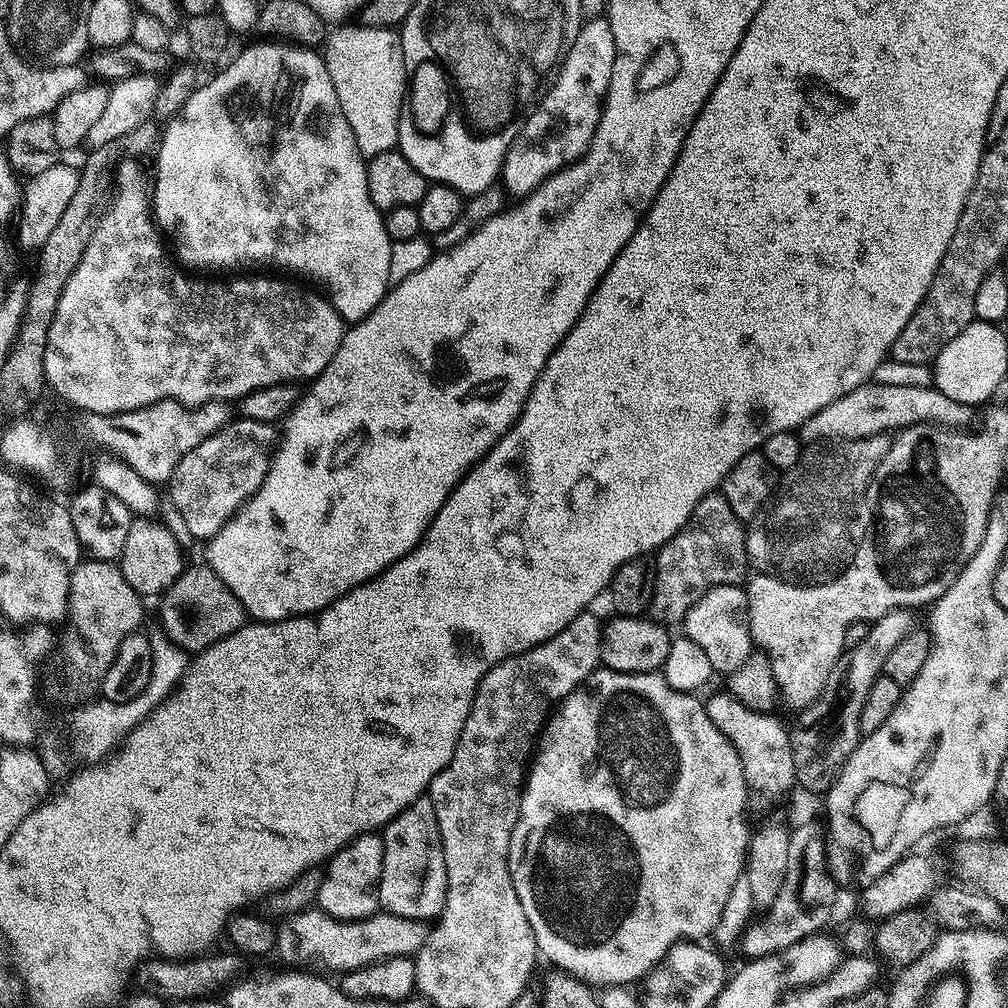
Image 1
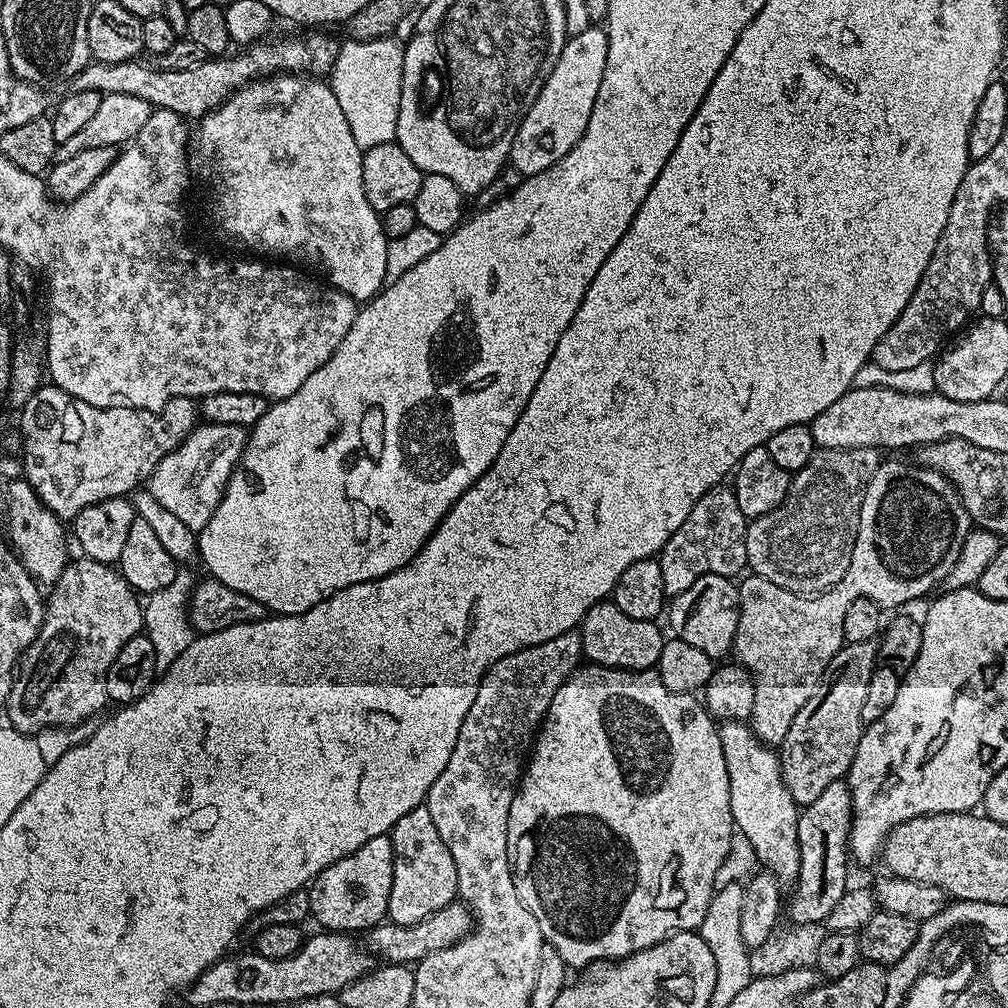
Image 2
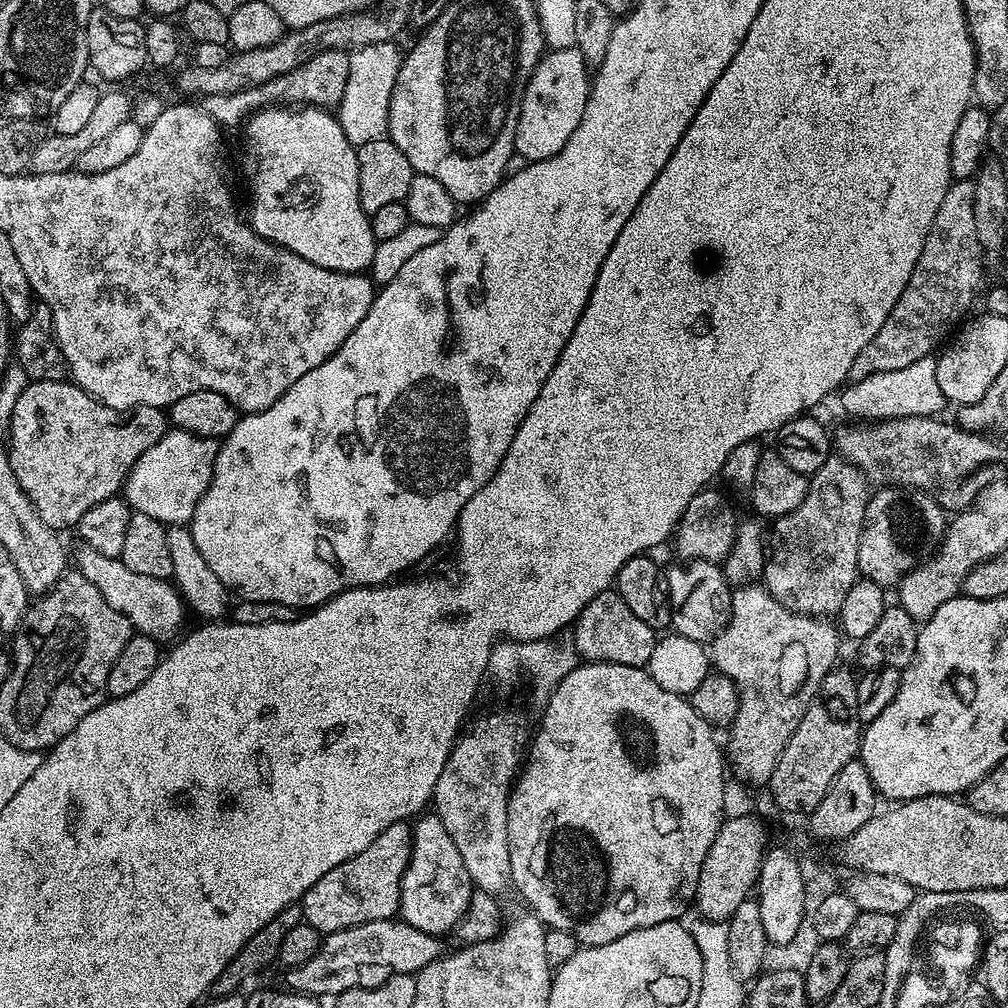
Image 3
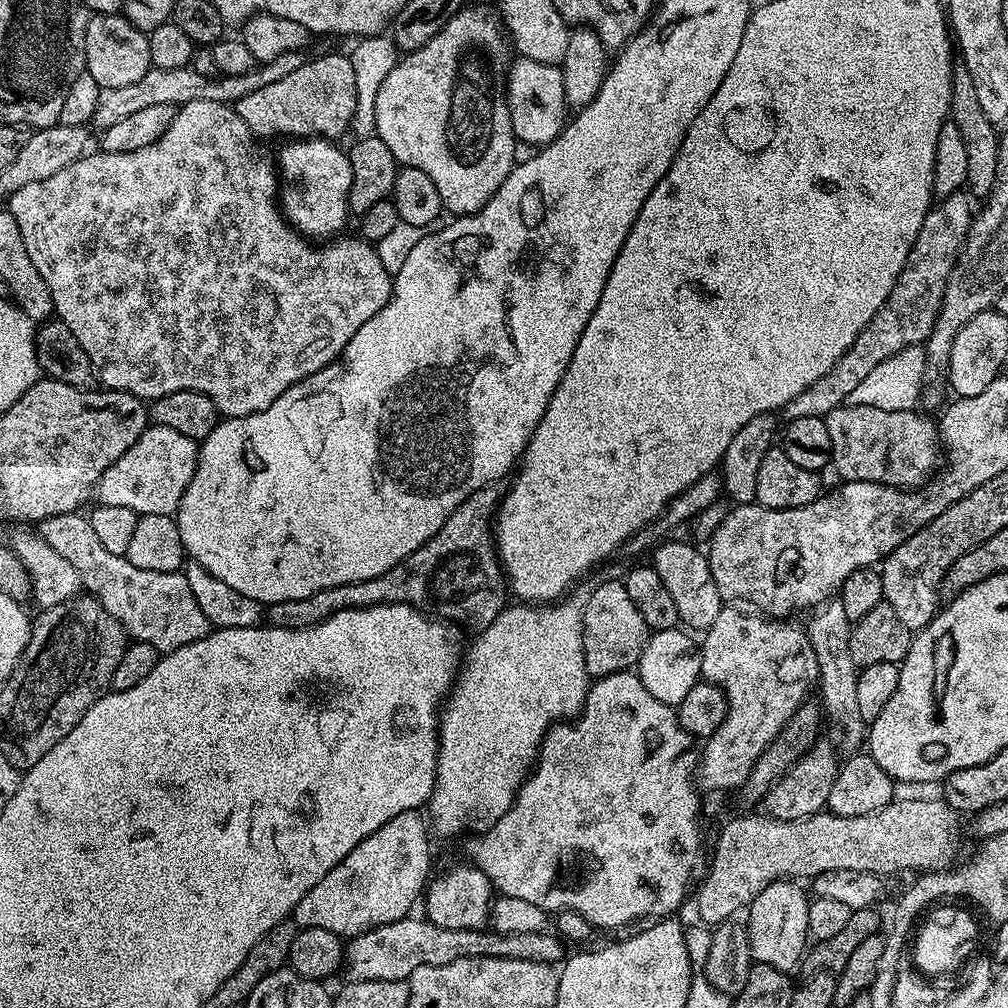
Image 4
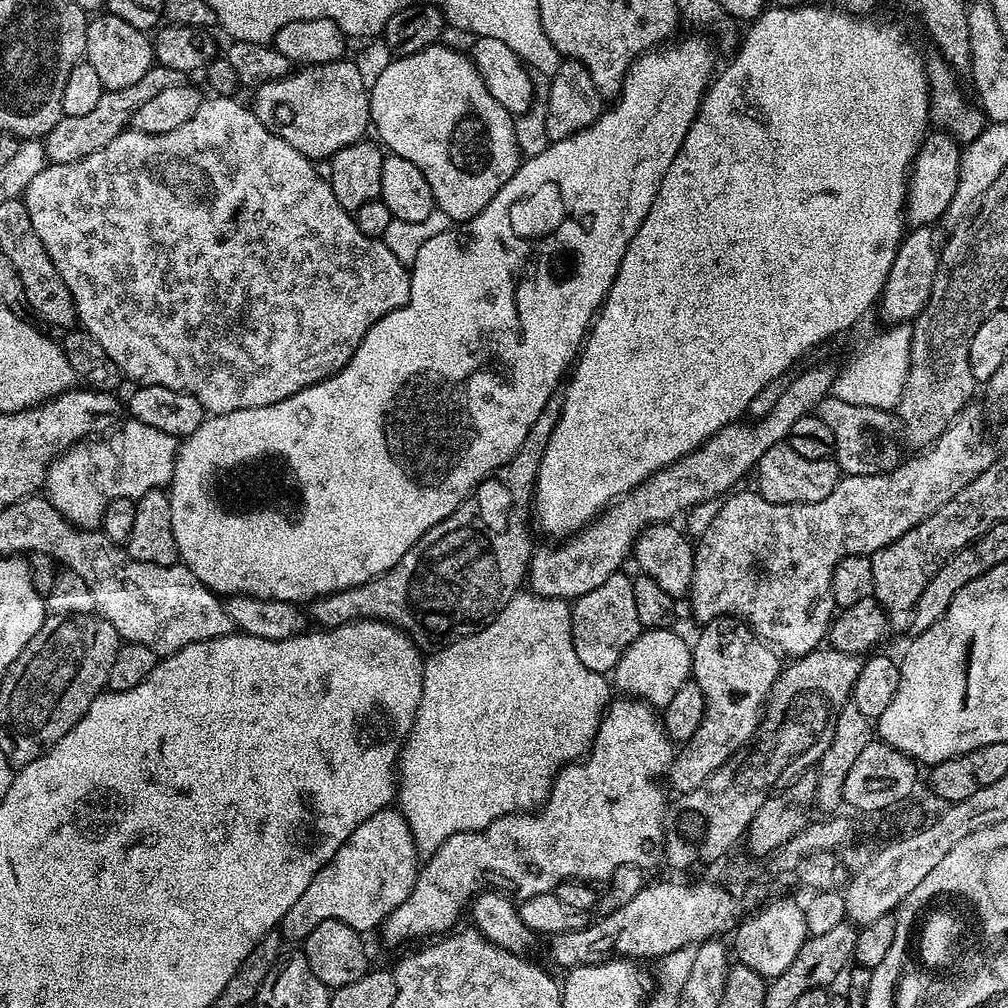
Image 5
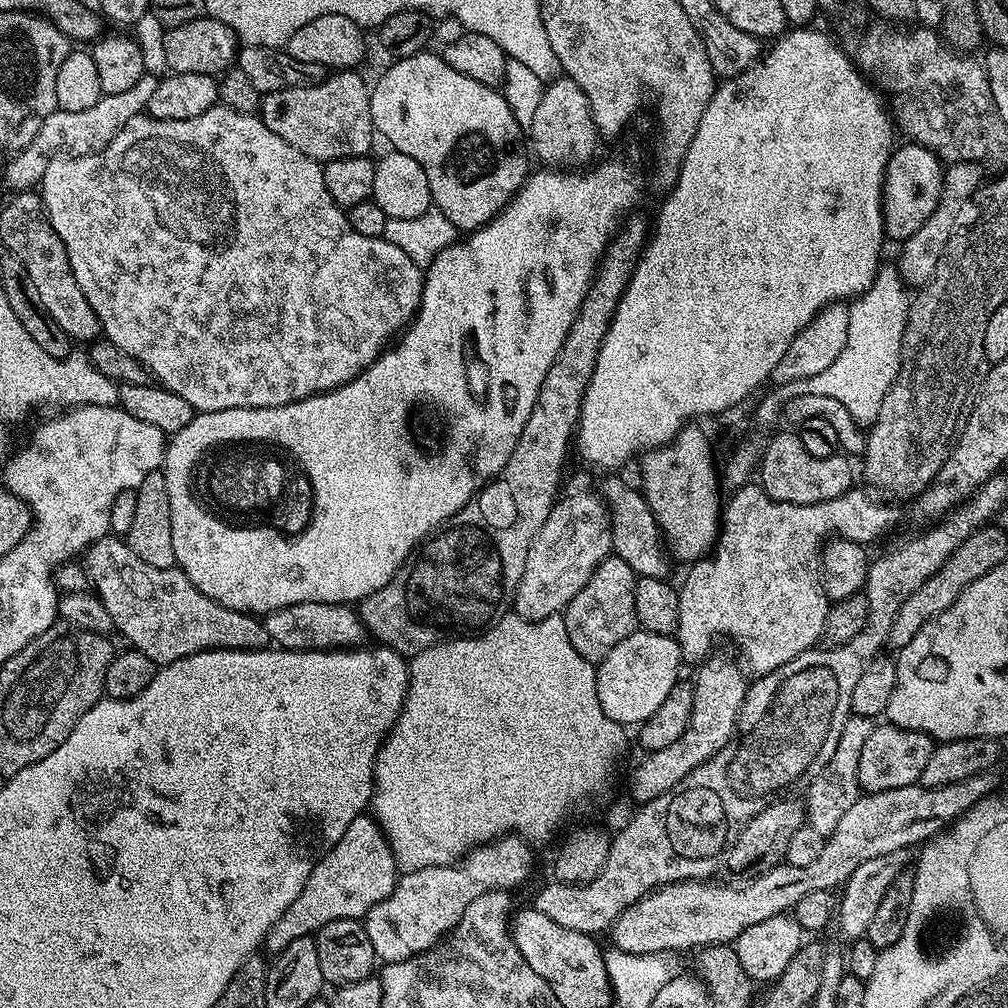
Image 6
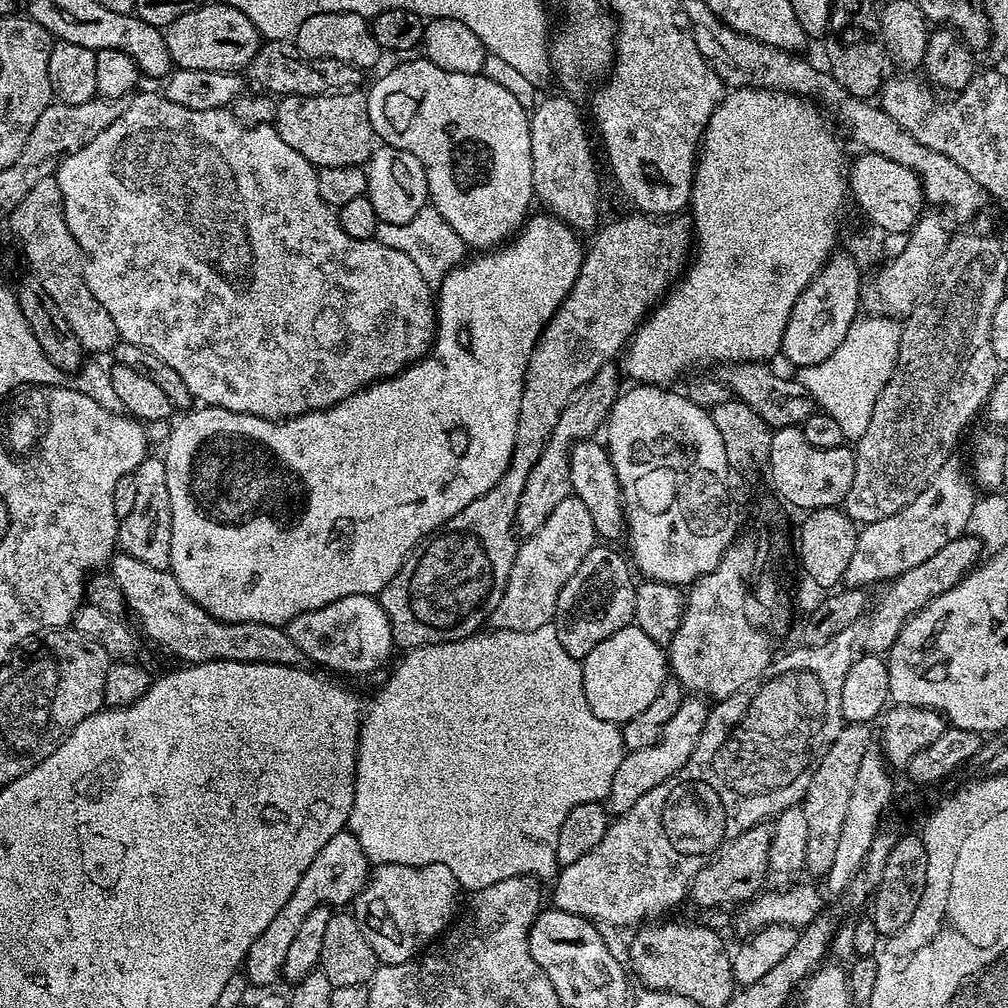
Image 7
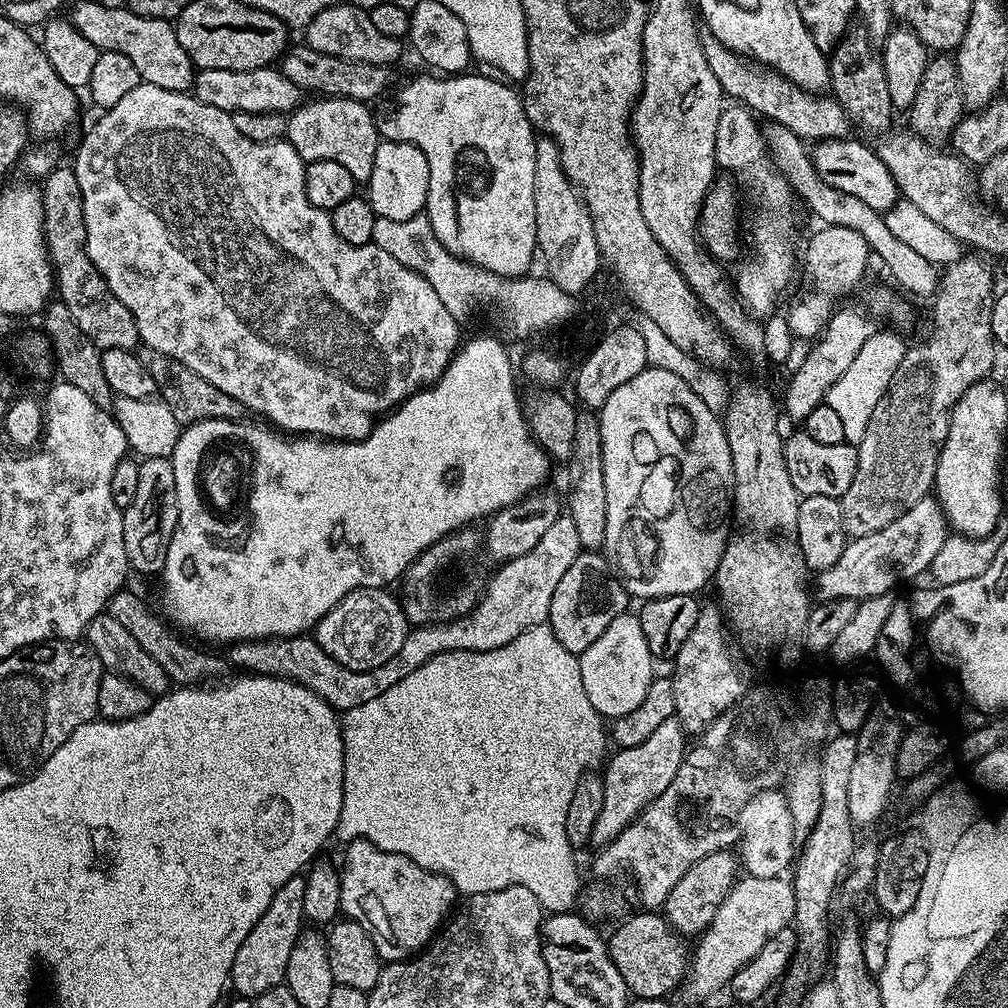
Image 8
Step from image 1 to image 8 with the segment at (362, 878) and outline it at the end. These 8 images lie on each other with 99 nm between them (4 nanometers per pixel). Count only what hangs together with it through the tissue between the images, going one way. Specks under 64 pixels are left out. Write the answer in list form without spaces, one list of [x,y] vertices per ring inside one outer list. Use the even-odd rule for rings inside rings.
[[[303,875],[291,876],[266,906],[266,914],[258,918],[254,930],[246,934],[246,942],[238,946],[230,973],[230,988],[237,997],[255,998],[266,994],[266,990],[285,983],[284,975],[290,962],[290,950],[294,950],[296,939],[300,936],[304,919],[304,881]]]

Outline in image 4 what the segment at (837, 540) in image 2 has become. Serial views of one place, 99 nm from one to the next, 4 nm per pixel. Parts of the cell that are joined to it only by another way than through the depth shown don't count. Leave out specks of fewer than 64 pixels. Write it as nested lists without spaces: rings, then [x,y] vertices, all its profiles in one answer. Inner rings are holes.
[[[829,598],[823,600],[815,608],[811,609],[812,616],[806,623],[808,641],[814,650],[814,658],[818,658],[820,667],[820,678],[818,689],[820,696],[824,699],[822,712],[825,717],[832,719],[834,727],[840,731],[839,747],[845,748],[845,753],[852,754],[856,748],[865,743],[866,740],[866,721],[862,714],[858,714],[858,678],[856,663],[854,658],[850,658],[850,638],[853,621],[846,618],[846,610],[842,610],[842,602],[839,598]]]

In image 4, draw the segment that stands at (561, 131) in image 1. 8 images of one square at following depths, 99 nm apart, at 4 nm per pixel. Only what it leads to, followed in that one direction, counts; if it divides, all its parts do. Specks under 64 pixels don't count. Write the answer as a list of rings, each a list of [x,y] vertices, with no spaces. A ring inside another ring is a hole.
[[[525,56],[513,59],[506,72],[506,99],[512,119],[512,134],[521,145],[551,144],[552,139],[564,129],[564,112],[569,111],[569,106],[566,90],[562,86],[562,74],[557,65],[534,62]]]

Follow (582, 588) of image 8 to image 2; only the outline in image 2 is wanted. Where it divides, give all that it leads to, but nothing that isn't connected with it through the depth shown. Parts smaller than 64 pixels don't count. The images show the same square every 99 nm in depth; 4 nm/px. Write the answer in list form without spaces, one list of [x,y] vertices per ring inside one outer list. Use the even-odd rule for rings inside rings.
[[[611,599],[601,600],[590,606],[578,625],[580,641],[584,647],[583,659],[602,668],[622,668],[626,672],[655,669],[666,643],[666,636],[660,633],[658,625],[651,620],[639,620],[630,618],[630,614],[622,614],[622,610],[618,610]]]

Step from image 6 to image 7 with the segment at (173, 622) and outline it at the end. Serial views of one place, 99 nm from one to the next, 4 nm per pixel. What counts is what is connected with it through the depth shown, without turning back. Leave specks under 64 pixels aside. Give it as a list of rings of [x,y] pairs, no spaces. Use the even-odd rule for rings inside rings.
[[[117,554],[110,561],[110,575],[114,582],[121,587],[125,595],[127,611],[136,615],[140,623],[139,631],[149,636],[158,647],[172,656],[177,656],[185,665],[205,664],[215,660],[226,662],[258,662],[259,664],[277,664],[278,666],[300,666],[305,663],[302,650],[294,646],[288,632],[278,624],[263,624],[262,622],[234,622],[228,624],[224,620],[214,618],[198,602],[194,602],[178,586],[174,574],[168,568],[155,568],[146,566],[146,562],[138,562],[138,558],[130,558],[123,554]]]

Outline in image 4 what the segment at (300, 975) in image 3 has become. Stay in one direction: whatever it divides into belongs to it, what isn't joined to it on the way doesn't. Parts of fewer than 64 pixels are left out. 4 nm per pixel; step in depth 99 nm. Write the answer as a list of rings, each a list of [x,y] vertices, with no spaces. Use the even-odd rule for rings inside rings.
[[[405,918],[371,928],[361,936],[347,941],[343,967],[348,968],[349,981],[353,980],[407,980],[418,966],[446,966],[458,958],[514,958],[526,962],[559,965],[565,959],[565,941],[555,931],[545,930],[534,934],[506,934],[495,930],[446,930],[434,926],[428,919]]]

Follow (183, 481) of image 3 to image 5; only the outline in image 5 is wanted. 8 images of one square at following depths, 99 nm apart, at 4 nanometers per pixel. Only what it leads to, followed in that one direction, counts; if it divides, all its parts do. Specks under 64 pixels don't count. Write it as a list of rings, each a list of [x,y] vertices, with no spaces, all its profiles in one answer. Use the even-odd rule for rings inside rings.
[[[131,418],[125,421],[119,425],[120,432],[111,433],[112,444],[107,444],[104,438],[89,439],[57,456],[48,467],[43,486],[46,499],[77,528],[99,529],[106,506],[114,498],[137,501],[150,490],[163,489],[172,483],[177,437]]]

